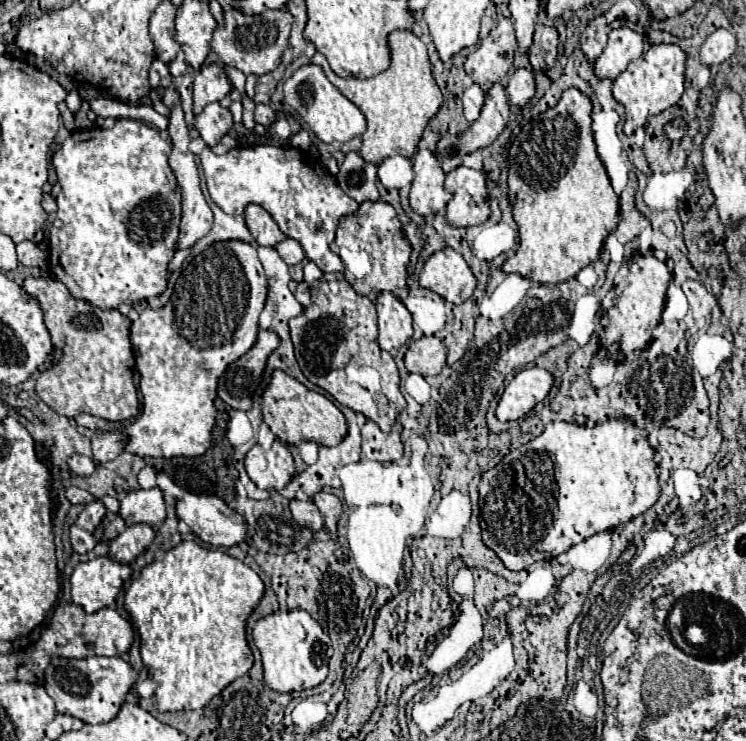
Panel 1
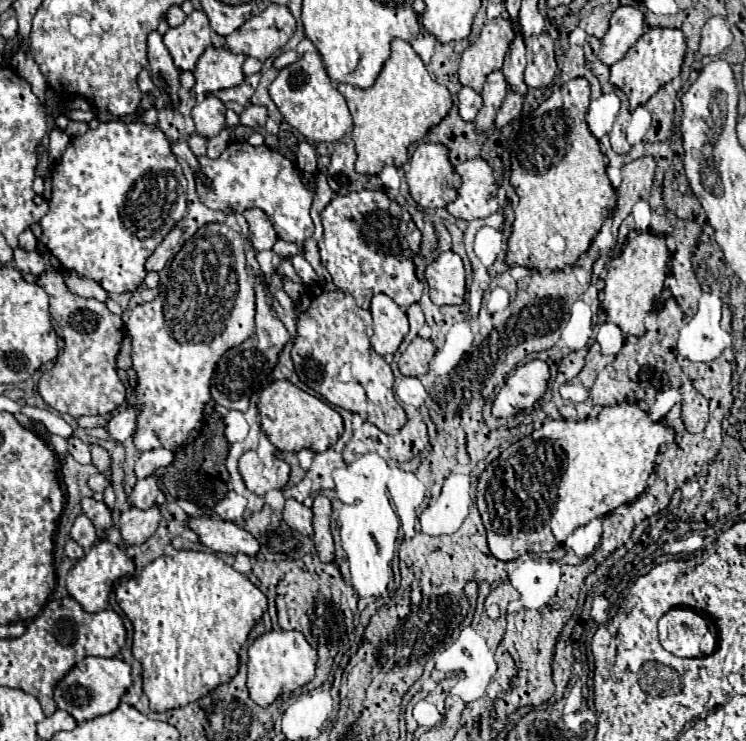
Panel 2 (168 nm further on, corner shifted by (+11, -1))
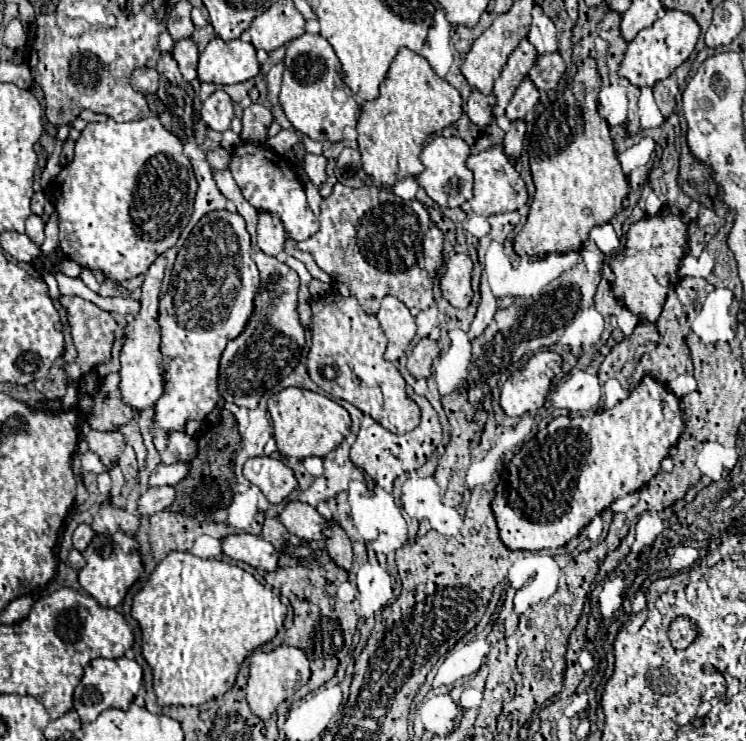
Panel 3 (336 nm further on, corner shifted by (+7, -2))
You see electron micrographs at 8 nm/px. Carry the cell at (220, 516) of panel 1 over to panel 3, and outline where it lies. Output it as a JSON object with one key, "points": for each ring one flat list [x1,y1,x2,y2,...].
{"points":[[230,534,222,538,222,552,232,560,242,560,258,570,276,570,278,554,270,542,256,534]]}

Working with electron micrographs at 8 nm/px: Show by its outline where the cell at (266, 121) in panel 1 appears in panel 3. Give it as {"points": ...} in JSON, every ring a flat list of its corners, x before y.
{"points":[[250,104,248,108,244,108,242,124,244,124,244,128,240,132,240,138,244,142,260,142,260,146,264,146,266,130,272,124,272,114,262,104]]}

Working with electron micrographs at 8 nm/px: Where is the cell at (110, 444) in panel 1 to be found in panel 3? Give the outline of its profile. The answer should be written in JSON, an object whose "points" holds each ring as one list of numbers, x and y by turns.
{"points":[[158,256,152,264,150,270,146,274,144,286,142,286,142,298,140,298,140,312,136,316,136,320,132,324,126,326,126,342,122,346,122,354,120,354,120,392,122,392,122,400,124,404,128,404,130,408,142,412,148,410,156,404,156,400,162,396,162,354,158,350,158,340,160,340,160,332,156,330,156,310,158,310,158,294,160,294,160,282,164,278,164,268,166,268,166,256]]}

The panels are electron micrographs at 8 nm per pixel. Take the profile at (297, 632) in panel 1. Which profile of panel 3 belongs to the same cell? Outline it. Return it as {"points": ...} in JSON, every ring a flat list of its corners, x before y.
{"points":[[286,644,268,652,256,650,250,656,250,678,248,678,248,688,246,688,248,704,252,706,252,712,258,718,268,720,278,708,278,704,294,696,294,692,298,692,308,680,310,680,310,660,304,654,304,650,296,646,286,646]]}

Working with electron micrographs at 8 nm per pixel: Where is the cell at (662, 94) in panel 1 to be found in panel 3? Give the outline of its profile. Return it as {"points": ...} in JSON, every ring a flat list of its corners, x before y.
{"points":[[666,10,660,20,656,20,650,28,640,30,640,34,628,44,618,76,630,80,630,84,636,84,638,88,654,86,656,82,666,80,670,74,674,74,674,70,680,64,688,60,688,56,692,54,698,42,698,36,700,36,700,28,690,14]]}

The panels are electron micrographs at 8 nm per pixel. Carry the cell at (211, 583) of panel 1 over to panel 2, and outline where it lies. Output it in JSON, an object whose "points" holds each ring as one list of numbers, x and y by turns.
{"points":[[176,551,174,555,154,559,142,569,140,577,128,577,120,583,116,599,134,625,132,653,144,669,144,693,150,699,150,709,158,713,194,703,216,685,228,683,238,671,240,647,268,607,266,595,248,577,226,565,214,553,200,551]]}

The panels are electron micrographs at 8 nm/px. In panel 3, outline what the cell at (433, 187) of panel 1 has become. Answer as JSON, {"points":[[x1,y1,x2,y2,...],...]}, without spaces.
{"points":[[434,138,422,148,420,162,424,164,424,172,416,176,418,184,426,190,426,194,442,208,458,208,466,200,472,198,472,172,466,168,466,158,470,154,470,148,460,138]]}

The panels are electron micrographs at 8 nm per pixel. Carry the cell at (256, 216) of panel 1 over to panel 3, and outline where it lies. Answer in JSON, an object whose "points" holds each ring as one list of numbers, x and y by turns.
{"points":[[260,212,258,242,256,242,258,248,268,256,276,256,278,252,282,252,284,242,286,242,286,232,284,232,282,222,268,212]]}

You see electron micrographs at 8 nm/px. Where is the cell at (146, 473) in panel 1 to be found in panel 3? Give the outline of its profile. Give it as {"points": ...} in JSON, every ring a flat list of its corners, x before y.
{"points":[[172,434,168,448,160,454,162,464,190,462,196,456,196,440,188,434]]}

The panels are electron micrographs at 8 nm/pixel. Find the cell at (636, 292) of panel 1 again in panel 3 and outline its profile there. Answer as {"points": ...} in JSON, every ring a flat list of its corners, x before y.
{"points":[[662,210,654,218,634,222,626,234,624,250,612,256,610,268,616,278,612,286,614,296,620,298,620,302,642,322,658,320,662,306,666,302,666,294,670,290,668,274,676,274,678,270,678,264,684,258,686,238,688,226,682,222,682,218]]}

